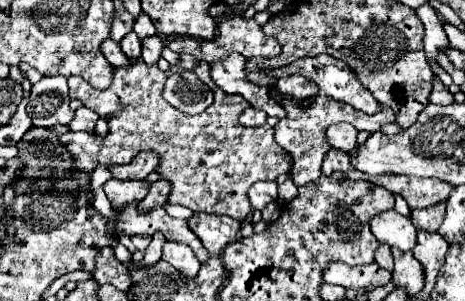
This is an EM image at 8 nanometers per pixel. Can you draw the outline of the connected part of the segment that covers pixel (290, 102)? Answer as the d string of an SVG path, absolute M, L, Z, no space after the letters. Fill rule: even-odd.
M280 95L280 105L286 109L286 119L282 119L282 121L276 123L276 127L274 127L276 129L274 139L278 141L278 145L282 145L294 157L292 181L298 187L302 187L302 185L306 185L306 183L310 183L310 181L314 181L314 179L318 179L322 175L322 161L324 161L324 155L330 150L328 141L325 139L326 127L329 127L332 123L346 121L346 123L354 125L358 131L374 133L382 125L394 121L394 113L388 107L382 107L382 111L378 111L374 115L366 115L362 111L356 111L348 103L328 99L326 95L318 95L312 101L312 105L308 105L308 107L298 107L296 99L290 99L288 95Z

